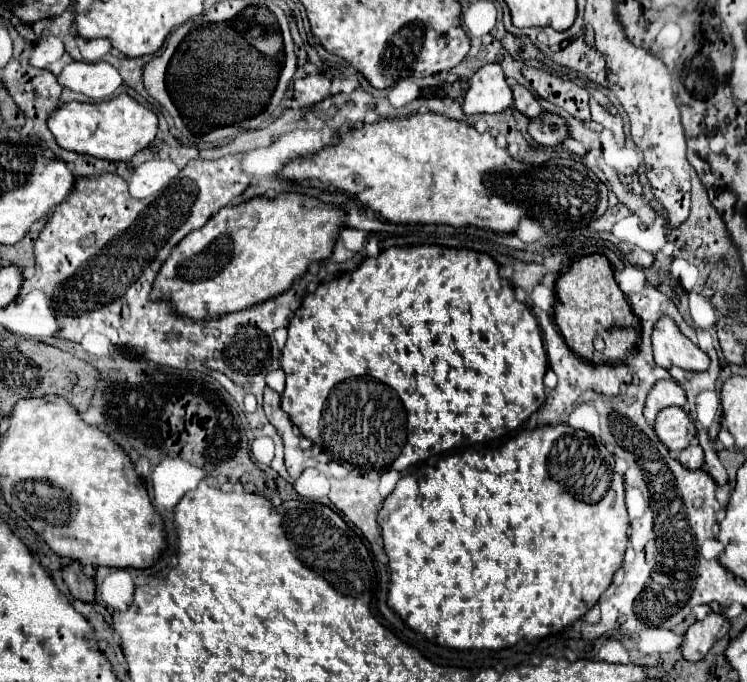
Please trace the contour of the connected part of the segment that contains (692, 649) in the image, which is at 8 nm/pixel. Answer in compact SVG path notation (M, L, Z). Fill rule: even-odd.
M709 614L705 620L695 622L685 632L685 642L681 646L685 660L703 660L711 646L721 640L731 630L731 622L723 614Z

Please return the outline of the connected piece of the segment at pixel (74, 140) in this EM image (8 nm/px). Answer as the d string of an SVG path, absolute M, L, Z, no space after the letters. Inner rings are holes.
M119 94L117 98L101 104L69 102L61 106L49 118L49 130L57 138L57 144L65 150L105 160L131 160L137 152L141 152L155 140L159 130L159 118L155 112L151 112L131 96Z

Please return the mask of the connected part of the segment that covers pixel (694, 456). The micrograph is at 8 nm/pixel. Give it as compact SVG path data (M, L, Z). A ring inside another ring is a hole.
M693 444L679 454L679 462L691 470L703 468L703 460L705 460L705 456L703 456L703 448L699 444Z

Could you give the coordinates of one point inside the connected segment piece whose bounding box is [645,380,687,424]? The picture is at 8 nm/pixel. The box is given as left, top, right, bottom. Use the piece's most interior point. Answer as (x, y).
(667, 393)

